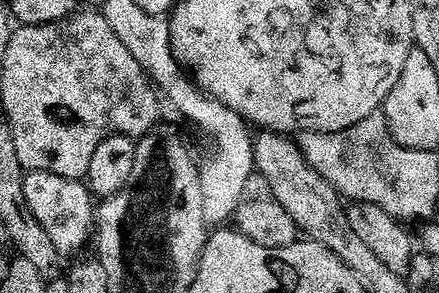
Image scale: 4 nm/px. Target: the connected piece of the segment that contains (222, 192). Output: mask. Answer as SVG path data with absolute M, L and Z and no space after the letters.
M211 98L211 126L200 126L196 131L214 143L211 162L204 161L200 165L199 179L205 222L209 228L219 228L239 210L245 200L249 180L256 173L254 135L246 119L215 98Z

